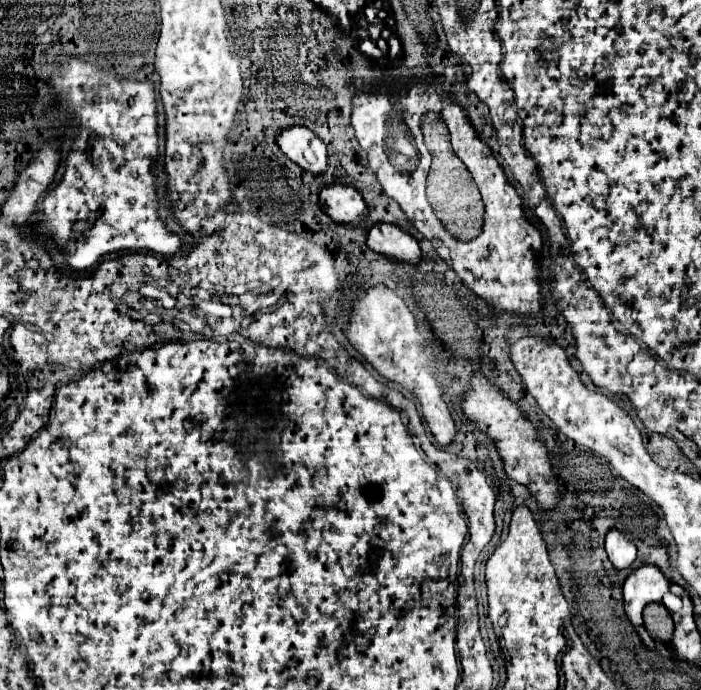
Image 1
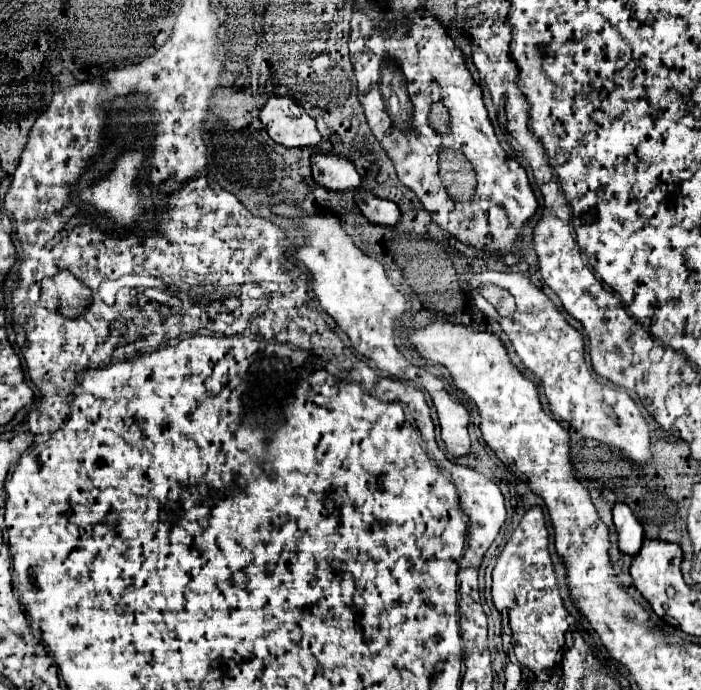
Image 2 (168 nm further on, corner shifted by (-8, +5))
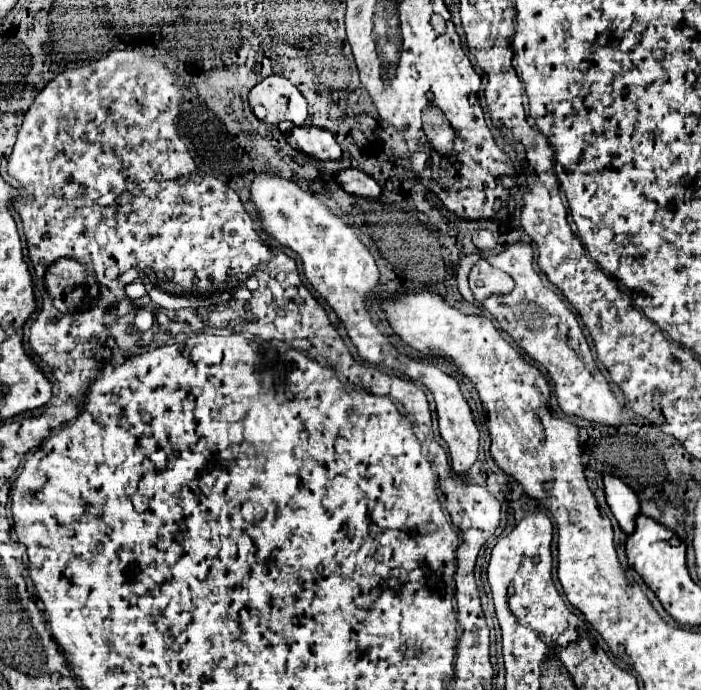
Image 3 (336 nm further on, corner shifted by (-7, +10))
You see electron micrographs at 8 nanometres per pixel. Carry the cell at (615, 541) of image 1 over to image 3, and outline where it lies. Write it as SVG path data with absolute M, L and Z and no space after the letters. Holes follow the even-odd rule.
M607 475L605 477L605 497L623 533L631 535L635 531L635 519L641 513L637 495L619 477Z

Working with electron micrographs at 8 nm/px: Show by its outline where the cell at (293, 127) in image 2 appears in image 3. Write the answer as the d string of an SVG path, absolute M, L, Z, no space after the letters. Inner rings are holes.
M271 75L257 83L249 93L249 105L257 119L267 125L289 121L303 125L307 119L307 101L301 91L285 77Z

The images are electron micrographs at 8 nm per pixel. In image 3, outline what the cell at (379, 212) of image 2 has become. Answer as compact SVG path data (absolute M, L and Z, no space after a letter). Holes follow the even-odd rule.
M345 169L337 175L337 181L351 195L357 195L363 199L379 199L381 197L381 187L363 171Z

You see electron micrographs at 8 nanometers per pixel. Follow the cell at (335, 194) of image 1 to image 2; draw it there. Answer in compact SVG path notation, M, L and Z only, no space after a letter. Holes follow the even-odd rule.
M312 154L312 176L320 186L330 190L358 190L360 188L360 174L356 172L354 164L336 154Z

